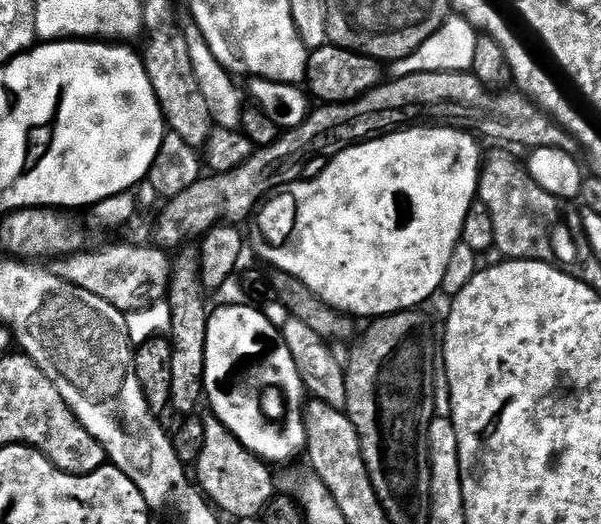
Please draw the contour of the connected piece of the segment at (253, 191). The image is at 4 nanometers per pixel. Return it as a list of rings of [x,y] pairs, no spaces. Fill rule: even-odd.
[[[430,71],[429,73],[414,73],[404,78],[392,79],[378,85],[369,93],[356,98],[355,101],[342,101],[339,103],[324,103],[313,108],[308,114],[308,120],[302,122],[298,127],[285,129],[279,134],[276,141],[264,148],[257,148],[252,157],[246,159],[236,170],[217,173],[215,175],[201,176],[199,181],[186,188],[177,197],[171,198],[156,225],[156,237],[161,246],[176,245],[184,247],[189,243],[210,232],[216,225],[225,221],[228,223],[241,223],[253,216],[254,210],[269,195],[281,190],[293,181],[301,180],[303,165],[310,157],[333,155],[349,149],[351,145],[360,145],[364,141],[371,141],[373,137],[379,137],[385,133],[391,133],[403,129],[409,123],[447,123],[452,127],[465,127],[469,125],[472,129],[481,129],[488,137],[501,137],[509,146],[516,145],[521,141],[527,147],[543,147],[555,142],[558,135],[553,124],[535,109],[523,96],[504,97],[500,101],[500,117],[496,114],[495,96],[490,95],[483,83],[476,78],[475,73],[469,71],[459,73],[458,71]]]

